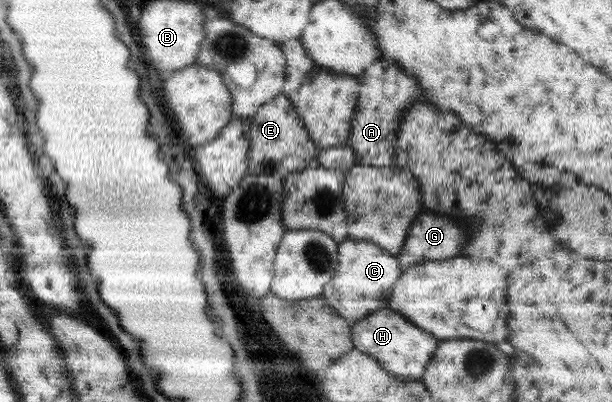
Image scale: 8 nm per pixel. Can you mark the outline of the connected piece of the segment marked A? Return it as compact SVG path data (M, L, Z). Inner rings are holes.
M385 57L375 59L356 79L359 80L356 110L351 117L350 131L345 143L353 149L355 165L391 167L394 164L393 130L397 130L399 118L409 108L409 104L415 103L415 100L423 100L423 92L419 90L417 82L407 76L398 64L385 60Z

